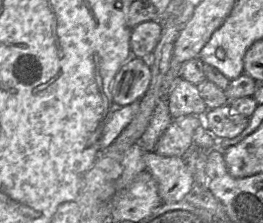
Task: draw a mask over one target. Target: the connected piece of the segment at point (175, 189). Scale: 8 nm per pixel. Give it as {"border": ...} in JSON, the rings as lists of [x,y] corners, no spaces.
{"border":[[[145,152],[144,162],[145,170],[158,183],[162,203],[184,200],[194,184],[194,177],[186,163],[186,156],[162,156],[155,152]]]}

